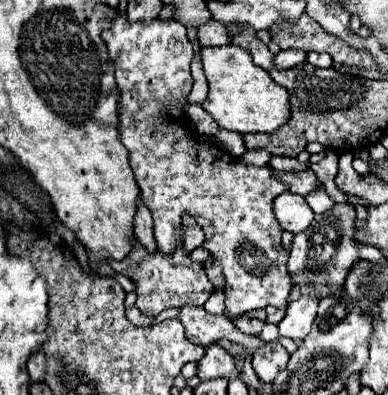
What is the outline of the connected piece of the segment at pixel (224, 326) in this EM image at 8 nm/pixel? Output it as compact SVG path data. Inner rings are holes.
M181 307L179 313L179 321L185 327L185 335L189 341L193 341L195 345L211 345L217 343L221 339L229 339L231 343L239 343L247 353L255 353L257 349L261 349L263 339L255 337L255 335L245 335L241 333L231 319L227 319L225 315L211 315L207 313L203 307Z

